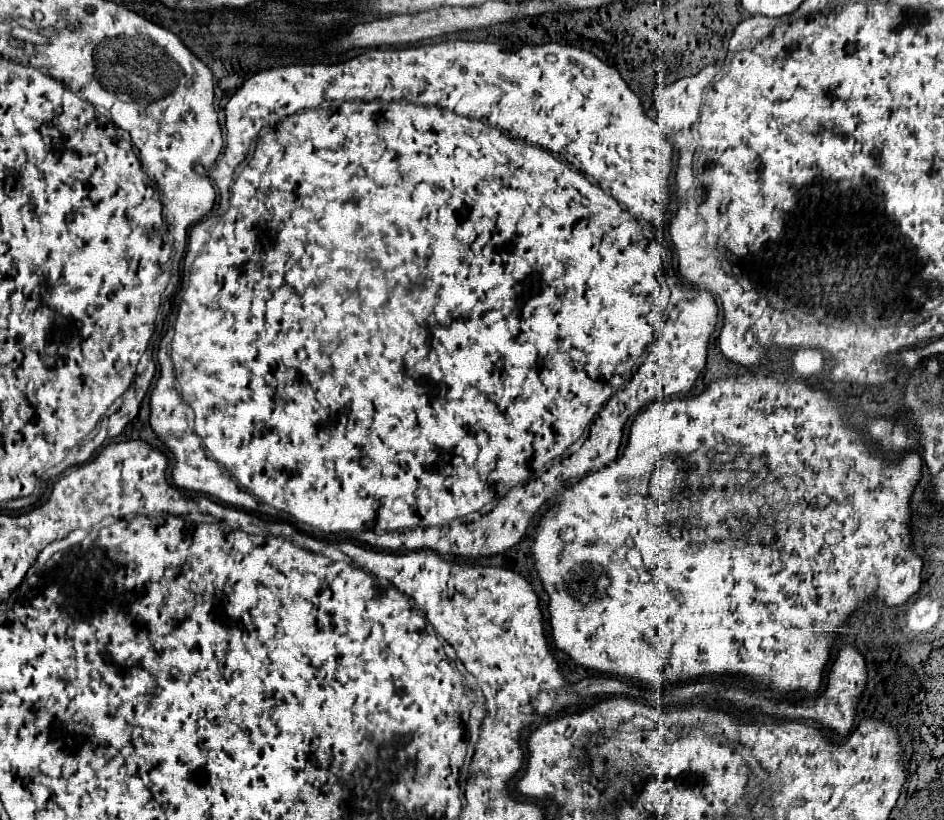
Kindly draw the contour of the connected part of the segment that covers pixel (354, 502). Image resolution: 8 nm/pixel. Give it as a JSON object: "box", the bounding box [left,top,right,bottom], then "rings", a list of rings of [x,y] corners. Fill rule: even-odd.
{"box":[151,41,717,559],"rings":[[[441,41],[441,43],[431,43],[431,45],[411,45],[411,46],[408,46],[408,47],[405,47],[405,49],[371,49],[371,51],[367,51],[367,53],[363,53],[363,55],[359,55],[359,57],[353,57],[353,59],[349,59],[349,61],[343,61],[343,63],[333,63],[333,65],[323,65],[323,63],[313,63],[313,65],[283,65],[283,67],[273,67],[273,69],[265,69],[265,71],[259,71],[259,73],[257,73],[257,75],[253,75],[253,77],[251,77],[251,79],[247,79],[247,81],[245,81],[245,83],[243,83],[243,85],[241,85],[241,89],[237,89],[237,93],[235,93],[235,95],[233,95],[233,97],[231,97],[231,99],[229,99],[229,103],[227,103],[227,109],[225,109],[225,113],[227,113],[227,117],[225,117],[225,129],[227,129],[227,135],[225,135],[225,147],[223,147],[223,151],[221,151],[221,155],[219,155],[219,159],[217,159],[217,161],[215,161],[215,165],[213,165],[213,167],[211,167],[211,169],[209,169],[209,171],[205,171],[205,175],[207,175],[207,177],[209,177],[209,179],[211,179],[211,181],[213,181],[213,183],[215,183],[215,185],[217,185],[217,189],[219,189],[219,207],[217,207],[217,209],[219,209],[219,211],[215,211],[215,213],[221,213],[221,211],[223,211],[223,209],[225,209],[225,207],[227,207],[227,197],[229,197],[229,207],[227,207],[227,211],[225,211],[225,213],[224,213],[224,214],[222,214],[222,215],[214,215],[214,214],[211,214],[211,215],[208,215],[208,216],[207,216],[207,217],[205,217],[205,218],[203,218],[203,219],[202,219],[202,220],[201,220],[201,221],[199,221],[199,222],[200,222],[200,225],[197,225],[197,227],[201,227],[201,229],[200,229],[200,232],[201,232],[201,233],[207,233],[207,231],[209,231],[209,230],[208,230],[208,229],[209,229],[209,228],[213,228],[213,235],[209,235],[209,239],[207,239],[207,241],[205,241],[205,247],[203,247],[203,249],[201,249],[201,255],[197,255],[197,263],[193,263],[193,267],[192,267],[192,269],[191,269],[191,277],[189,277],[189,287],[186,287],[186,289],[185,289],[185,291],[184,291],[184,292],[185,292],[185,293],[182,293],[182,295],[176,295],[176,296],[175,296],[175,298],[174,298],[174,301],[173,301],[173,302],[172,302],[172,308],[171,308],[171,311],[170,311],[170,314],[169,314],[169,317],[168,317],[168,330],[167,330],[167,331],[166,331],[166,334],[165,334],[165,335],[164,335],[164,337],[163,337],[163,338],[162,338],[162,340],[161,340],[161,342],[160,342],[160,345],[159,345],[159,357],[157,357],[157,361],[159,361],[159,367],[161,367],[161,369],[159,369],[159,377],[157,377],[157,381],[155,381],[155,389],[153,389],[153,393],[151,393],[151,427],[153,427],[153,431],[155,431],[155,433],[157,433],[157,435],[159,435],[159,439],[161,439],[161,441],[163,441],[163,443],[165,443],[165,445],[167,445],[167,447],[169,447],[169,451],[171,451],[171,453],[173,453],[173,457],[175,457],[175,467],[173,467],[173,483],[175,483],[175,485],[177,485],[177,487],[181,487],[181,489],[187,489],[187,491],[199,491],[199,493],[205,493],[205,495],[211,495],[211,497],[215,497],[215,499],[219,499],[219,501],[223,501],[223,503],[225,503],[225,505],[231,505],[231,507],[239,507],[239,509],[245,509],[245,511],[251,511],[251,513],[257,513],[257,515],[267,515],[267,517],[271,517],[271,519],[279,519],[279,521],[291,521],[291,523],[297,523],[297,527],[299,527],[299,529],[303,529],[303,525],[301,525],[301,523],[299,523],[299,521],[303,521],[303,523],[307,523],[307,525],[311,525],[311,527],[315,527],[315,529],[319,529],[319,531],[323,531],[323,533],[343,533],[343,531],[365,531],[365,533],[361,533],[361,535],[359,535],[359,541],[363,541],[363,543],[365,543],[365,545],[369,545],[369,547],[377,547],[377,549],[379,549],[379,547],[381,547],[381,549],[385,549],[385,551],[387,551],[387,549],[389,549],[389,551],[419,551],[419,549],[431,549],[431,551],[437,551],[437,553],[441,553],[441,555],[451,555],[451,557],[457,557],[457,559],[473,559],[473,557],[489,557],[489,555],[495,555],[495,553],[503,553],[503,551],[507,551],[507,549],[509,549],[509,547],[513,547],[513,545],[515,545],[515,543],[519,543],[519,541],[521,541],[521,539],[523,539],[523,537],[525,537],[525,531],[527,531],[527,527],[529,527],[529,523],[531,523],[531,519],[533,519],[533,515],[535,515],[535,513],[537,513],[537,511],[539,511],[539,509],[543,509],[543,507],[545,507],[545,505],[547,505],[547,503],[549,503],[549,501],[551,501],[551,499],[555,499],[555,497],[557,497],[557,495],[561,495],[561,491],[563,491],[563,489],[565,489],[565,487],[567,487],[567,485],[565,485],[565,483],[575,483],[575,481],[579,481],[579,479],[581,479],[581,477],[583,477],[583,475],[587,475],[587,473],[589,473],[589,471],[597,471],[597,469],[601,469],[601,467],[607,467],[607,465],[609,465],[609,463],[611,463],[611,461],[613,461],[613,459],[615,459],[615,457],[617,457],[617,451],[619,451],[619,445],[621,445],[621,439],[623,439],[623,425],[625,425],[625,423],[627,423],[627,419],[629,419],[629,417],[633,417],[633,415],[635,415],[635,413],[639,413],[639,411],[641,411],[641,409],[643,409],[643,407],[645,407],[645,405],[649,405],[649,403],[653,403],[653,401],[669,401],[669,399],[671,399],[671,395],[685,395],[685,393],[689,393],[689,391],[691,391],[691,387],[693,387],[693,383],[695,383],[695,379],[697,379],[697,377],[699,377],[699,373],[701,373],[701,371],[703,371],[703,367],[705,367],[705,357],[707,357],[707,343],[709,343],[709,337],[711,337],[711,333],[713,333],[713,329],[715,329],[715,323],[717,323],[717,305],[715,305],[715,299],[713,299],[713,295],[709,295],[709,291],[705,291],[705,289],[699,289],[699,288],[691,288],[691,287],[688,287],[688,286],[684,286],[684,285],[682,285],[682,284],[681,284],[681,283],[679,283],[679,282],[677,282],[677,281],[679,281],[679,280],[678,280],[678,279],[677,279],[677,277],[676,277],[676,276],[666,276],[666,283],[665,283],[665,273],[663,273],[663,265],[661,265],[661,254],[662,254],[662,251],[663,251],[663,248],[662,248],[662,246],[661,246],[661,245],[660,245],[660,244],[659,244],[659,243],[658,243],[658,242],[657,242],[657,241],[656,241],[656,240],[655,240],[655,239],[653,239],[653,233],[651,233],[651,231],[649,231],[649,233],[647,233],[647,239],[645,239],[645,231],[643,231],[643,227],[641,227],[641,225],[639,225],[639,223],[637,223],[637,219],[641,219],[641,221],[647,221],[647,223],[649,223],[649,225],[651,225],[651,227],[657,227],[657,229],[659,229],[659,230],[657,230],[657,231],[656,231],[656,234],[662,234],[662,230],[661,230],[661,229],[663,229],[663,227],[665,227],[665,225],[667,225],[667,223],[669,223],[669,171],[671,171],[671,157],[673,157],[673,147],[671,147],[671,145],[669,145],[669,141],[667,141],[667,139],[665,139],[665,135],[663,135],[663,133],[661,133],[661,131],[659,131],[659,127],[657,127],[657,123],[655,123],[655,121],[651,121],[651,119],[649,119],[649,117],[647,117],[647,115],[645,115],[645,111],[643,111],[643,107],[641,107],[641,101],[639,101],[639,97],[637,97],[637,95],[635,95],[635,93],[633,93],[633,91],[631,91],[631,89],[629,89],[629,87],[627,87],[627,83],[625,83],[625,81],[623,81],[623,79],[621,79],[621,75],[619,75],[619,71],[617,71],[617,69],[615,69],[615,67],[609,67],[609,65],[605,65],[605,63],[603,63],[603,61],[601,61],[601,59],[597,59],[597,57],[595,57],[595,55],[593,55],[593,53],[589,53],[589,51],[583,51],[583,49],[579,49],[579,47],[569,47],[569,45],[559,45],[559,43],[547,43],[547,45],[529,45],[529,47],[521,47],[521,49],[519,49],[519,51],[515,51],[515,53],[501,53],[501,51],[499,51],[499,49],[497,49],[497,45],[493,45],[493,43],[481,43],[481,41]],[[263,127],[271,127],[271,129],[269,129],[269,131],[267,131],[267,133],[265,133],[265,135],[263,135],[263,137],[261,137],[261,139],[257,139],[257,137],[259,137],[259,133],[261,133],[261,129],[263,129]],[[255,139],[257,139],[257,143],[255,143],[255,151],[253,151],[253,157],[251,157],[251,159],[249,159],[249,161],[247,161],[247,163],[245,163],[245,167],[243,167],[243,169],[241,169],[241,171],[239,171],[239,173],[237,173],[237,175],[235,175],[235,179],[233,179],[233,173],[235,173],[235,167],[237,167],[237,165],[239,165],[239,163],[241,163],[241,161],[243,161],[243,159],[245,159],[245,157],[247,157],[247,151],[249,151],[249,147],[251,147],[251,143],[253,143],[253,141],[255,141]],[[194,413],[195,413],[195,415],[197,415],[197,426],[193,426],[193,425],[191,425],[191,426],[189,426],[189,424],[192,424],[192,419],[193,419],[193,418],[194,418],[194,419],[195,419],[195,417],[194,417]],[[589,425],[591,425],[591,429],[589,429],[589,437],[587,437],[587,439],[585,439],[585,441],[583,441],[583,445],[581,445],[581,447],[579,447],[579,449],[577,449],[577,451],[575,451],[575,453],[571,453],[571,455],[569,455],[569,457],[563,457],[563,459],[559,459],[559,461],[555,461],[555,463],[553,463],[553,465],[551,465],[551,469],[549,469],[549,471],[545,471],[545,467],[549,467],[549,465],[547,465],[547,463],[551,463],[551,459],[555,459],[555,457],[559,457],[559,455],[563,455],[563,453],[565,453],[565,451],[567,451],[567,447],[569,447],[569,445],[573,445],[573,443],[575,443],[575,441],[577,441],[577,439],[579,439],[579,437],[581,437],[581,435],[583,435],[583,433],[585,433],[585,429],[587,429],[587,427],[589,427]],[[495,499],[499,499],[499,501],[497,501],[497,505],[495,505],[495,507],[493,507],[493,509],[491,509],[491,511],[487,511],[487,513],[483,513],[483,515],[479,515],[479,517],[475,517],[475,519],[473,519],[473,521],[465,521],[465,520],[466,520],[466,519],[467,519],[467,517],[468,517],[468,516],[469,516],[469,515],[470,515],[470,514],[472,514],[472,513],[475,513],[475,511],[481,511],[481,509],[483,509],[483,507],[485,507],[485,505],[487,505],[487,503],[491,503],[491,501],[495,501]]]}

